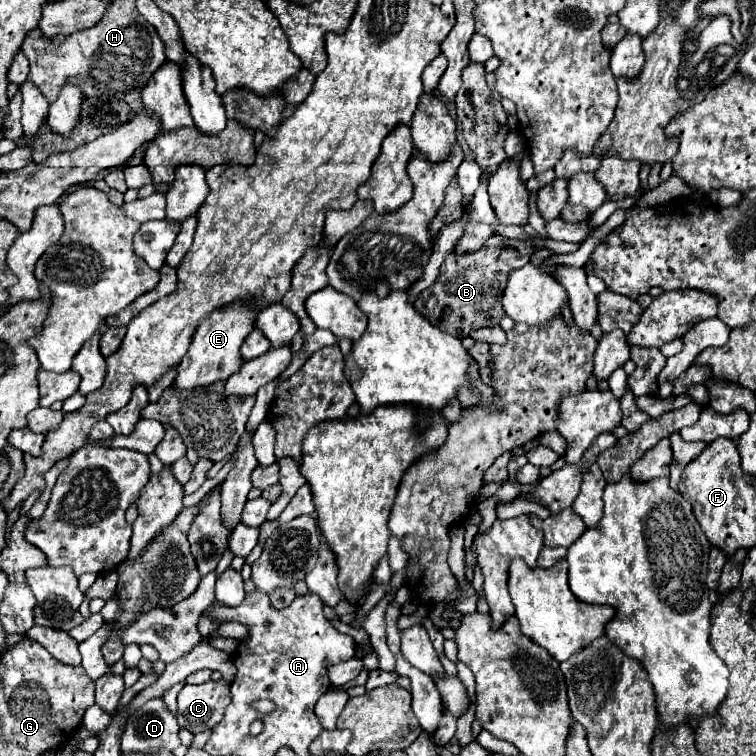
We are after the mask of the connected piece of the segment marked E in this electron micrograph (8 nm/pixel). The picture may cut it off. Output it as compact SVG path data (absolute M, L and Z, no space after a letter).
M232 303L228 307L222 307L214 313L210 313L206 319L202 319L200 327L196 329L196 335L192 337L190 349L184 355L182 363L176 369L176 377L172 383L172 389L196 389L196 387L208 387L216 381L230 379L236 371L240 371L244 359L240 355L240 347L244 343L244 337L254 329L254 315L244 303Z

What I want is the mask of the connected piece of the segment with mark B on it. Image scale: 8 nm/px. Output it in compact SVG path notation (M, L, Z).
M500 235L488 239L488 243L472 253L454 257L454 253L444 259L444 267L440 267L440 275L432 287L428 287L414 303L414 309L424 315L434 327L448 331L456 337L468 337L470 331L480 327L496 327L504 317L502 309L502 293L504 283L510 271L524 267L530 261L534 247L530 241L514 241Z

